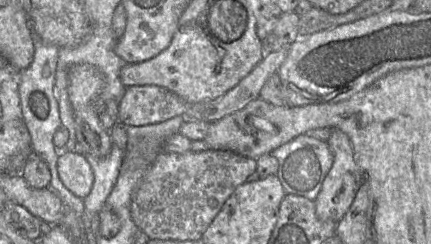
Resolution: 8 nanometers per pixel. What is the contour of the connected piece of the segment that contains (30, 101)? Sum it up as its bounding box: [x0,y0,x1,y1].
[19,34,91,226]

